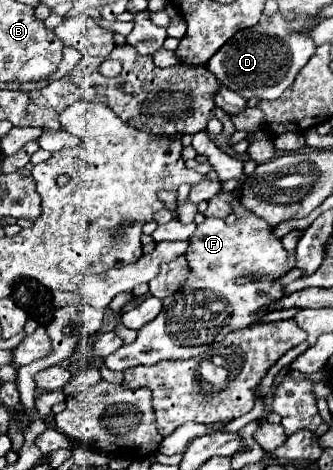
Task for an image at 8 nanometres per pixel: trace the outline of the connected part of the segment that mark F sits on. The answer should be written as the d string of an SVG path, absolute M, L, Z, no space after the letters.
M241 185L235 191L237 197L231 209L237 221L225 225L223 219L205 219L197 225L191 247L185 253L193 273L175 295L163 299L163 309L157 319L143 325L133 343L121 345L103 359L107 369L127 371L163 359L191 359L201 355L227 333L255 323L267 313L267 303L283 297L283 287L273 281L295 267L295 253L287 253L269 225L242 206Z

